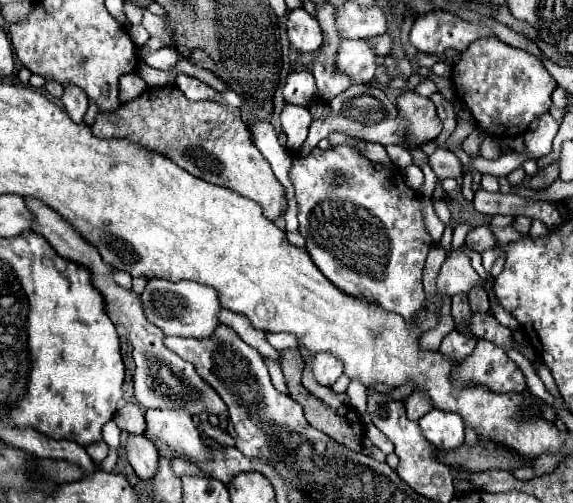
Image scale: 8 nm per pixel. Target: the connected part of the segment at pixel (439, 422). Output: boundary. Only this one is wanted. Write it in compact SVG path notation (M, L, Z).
M435 408L435 412L429 412L419 420L419 426L437 450L453 450L463 444L465 422L459 414Z

